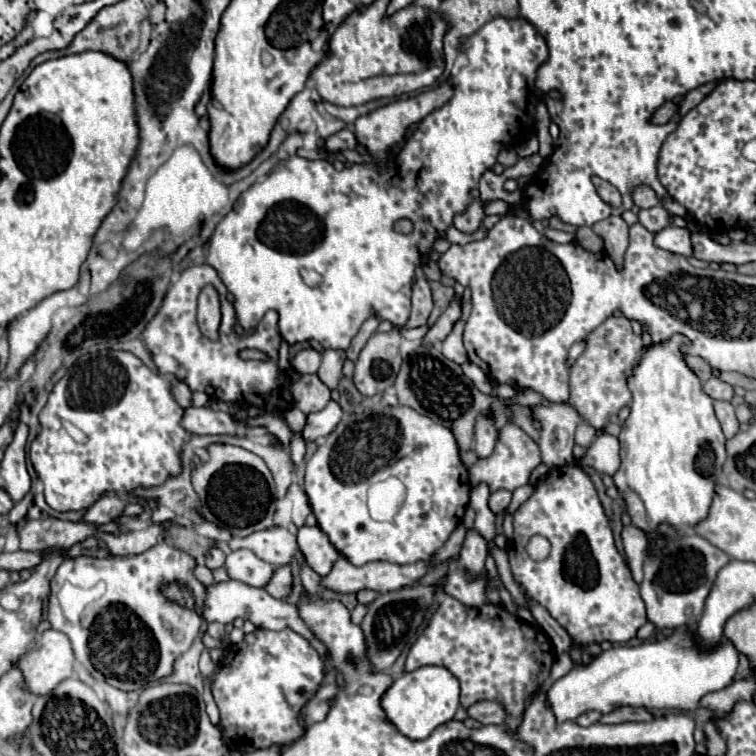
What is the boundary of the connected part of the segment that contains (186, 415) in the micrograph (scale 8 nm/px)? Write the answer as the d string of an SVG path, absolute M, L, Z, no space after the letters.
M189 406L183 412L181 426L191 434L235 434L237 422L227 412Z

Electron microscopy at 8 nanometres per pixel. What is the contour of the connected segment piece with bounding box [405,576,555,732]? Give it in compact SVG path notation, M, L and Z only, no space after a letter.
M445 576L435 582L435 598L441 604L427 622L427 628L411 646L405 670L413 672L425 664L445 666L461 684L463 708L479 700L495 700L507 712L507 732L515 732L523 720L525 708L551 674L551 666L555 662L551 640L547 634L543 634L543 630L539 630L539 626L535 628L527 622L521 622L517 616L507 612L503 604L467 606L455 600L443 592L443 580Z

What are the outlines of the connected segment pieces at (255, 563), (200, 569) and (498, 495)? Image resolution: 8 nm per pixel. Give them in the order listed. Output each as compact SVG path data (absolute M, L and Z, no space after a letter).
M233 550L227 554L225 570L227 570L229 578L233 578L233 580L263 588L269 582L271 574L275 572L275 566L263 562L251 550Z
M197 562L195 568L193 568L193 576L201 582L201 584L213 584L213 576L211 576L211 570L203 564L203 562Z
M499 489L490 495L488 505L495 514L505 512L508 509L511 499L512 492L505 489Z

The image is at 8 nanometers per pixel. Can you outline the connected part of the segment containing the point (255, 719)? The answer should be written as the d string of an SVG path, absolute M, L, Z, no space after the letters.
M259 628L251 634L245 634L243 642L231 644L223 654L221 664L217 666L215 682L213 682L213 696L221 712L219 726L223 730L223 738L229 744L229 748L237 744L237 748L241 750L255 750L271 744L297 742L305 732L305 728L299 726L299 706L311 700L311 694L315 694L315 690L319 688L325 676L323 670L325 664L317 654L317 650L309 644L309 640L305 640L301 634L293 632L291 628L283 628L279 632Z

